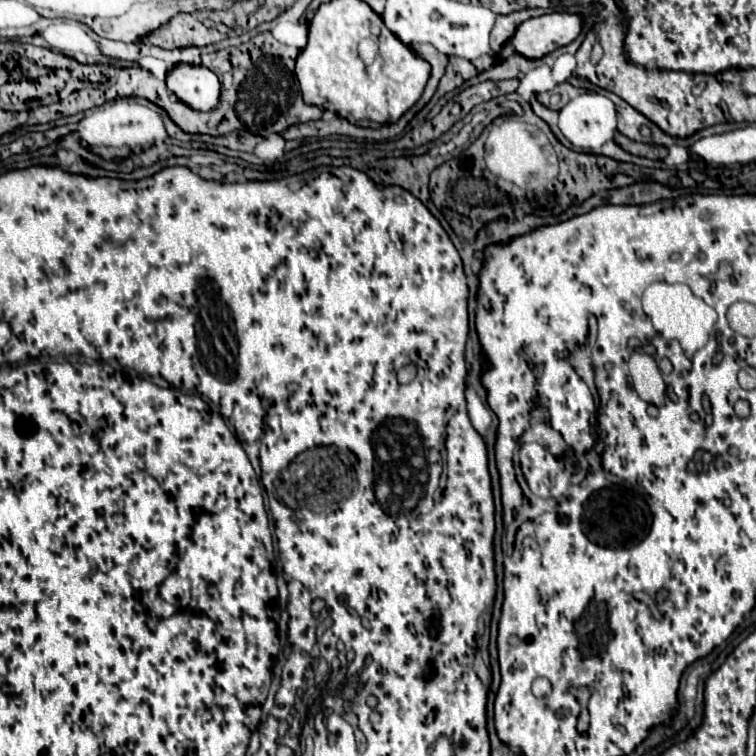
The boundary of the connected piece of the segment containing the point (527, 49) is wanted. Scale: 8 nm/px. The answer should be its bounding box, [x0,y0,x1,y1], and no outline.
[506,14,580,60]

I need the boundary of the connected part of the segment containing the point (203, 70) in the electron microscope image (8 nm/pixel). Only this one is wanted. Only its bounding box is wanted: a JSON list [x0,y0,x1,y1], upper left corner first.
[166,64,220,110]

